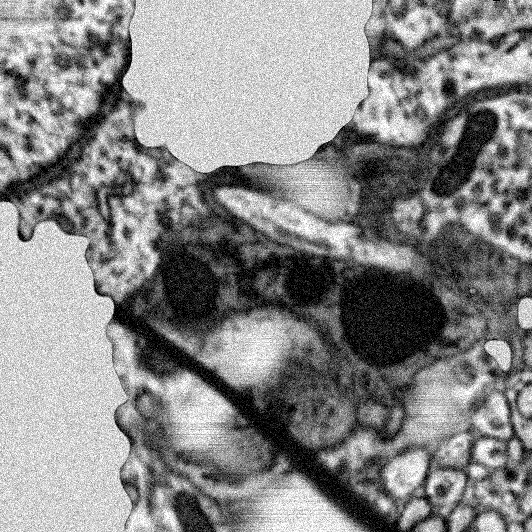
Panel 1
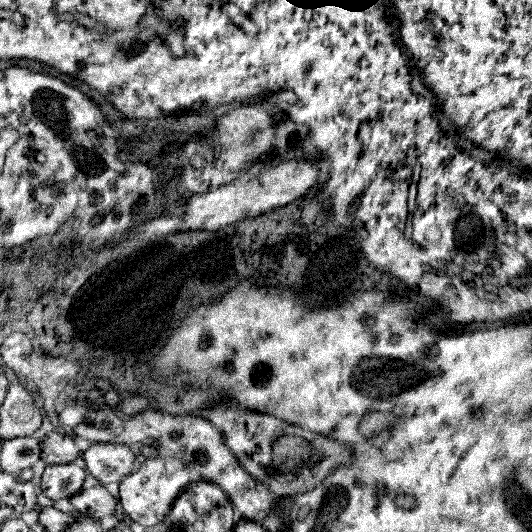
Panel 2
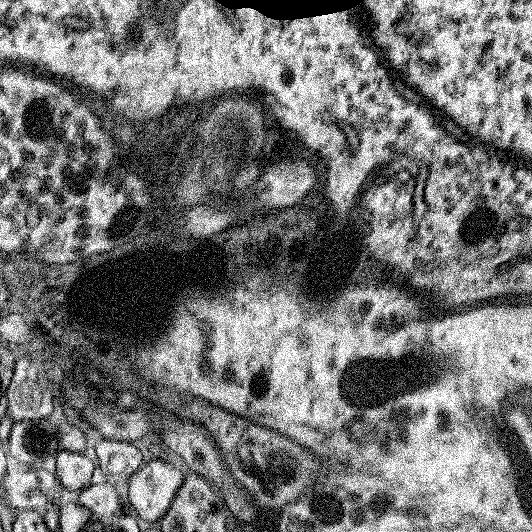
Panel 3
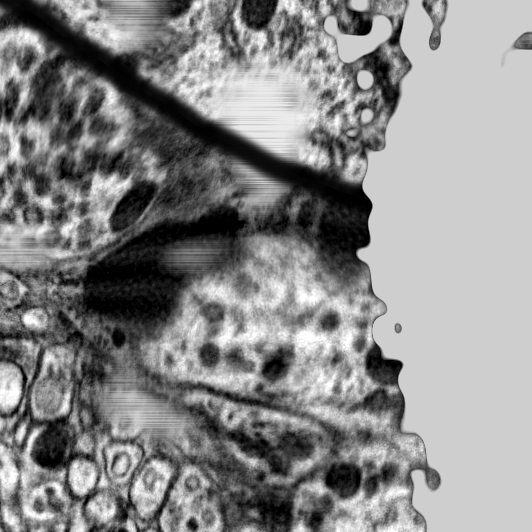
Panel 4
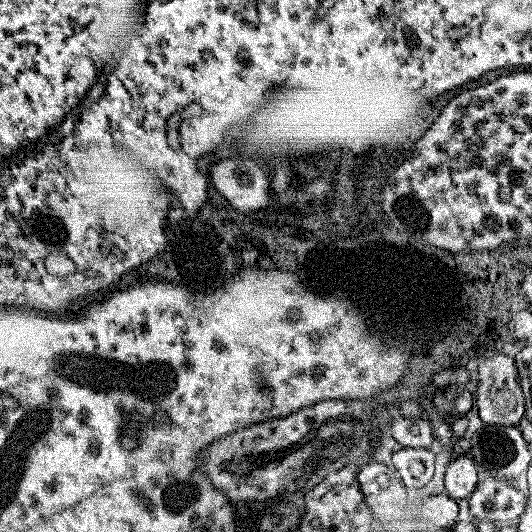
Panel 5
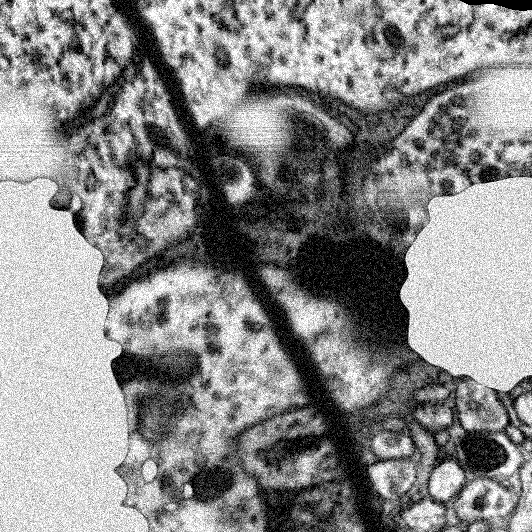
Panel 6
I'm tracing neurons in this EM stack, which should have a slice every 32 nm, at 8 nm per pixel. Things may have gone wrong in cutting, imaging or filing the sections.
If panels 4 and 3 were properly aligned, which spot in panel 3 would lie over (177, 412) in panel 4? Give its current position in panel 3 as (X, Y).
(178, 421)

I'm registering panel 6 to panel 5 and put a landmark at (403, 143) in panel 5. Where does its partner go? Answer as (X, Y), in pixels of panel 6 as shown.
(384, 138)

